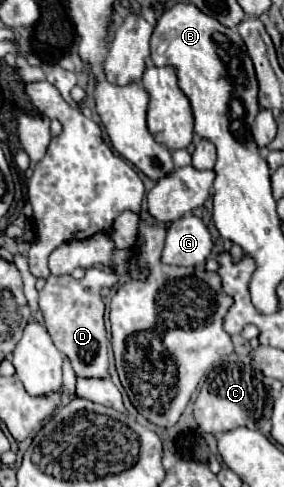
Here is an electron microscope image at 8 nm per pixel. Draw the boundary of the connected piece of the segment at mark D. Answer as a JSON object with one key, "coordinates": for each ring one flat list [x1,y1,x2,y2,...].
{"coordinates":[[89,268,81,280,75,280,71,276,61,276,61,278,59,276,49,276,45,288,39,292,39,308,41,308,41,314,43,314,43,326,49,330,49,336,53,340,53,344,57,346,57,350,61,350,69,358,77,378,103,378,103,380,111,378,109,356,107,356,109,340,107,340,105,324,103,324,105,304,103,304,99,292,101,292,101,288,113,286,113,284,117,284,117,274,101,270,101,268]]}

